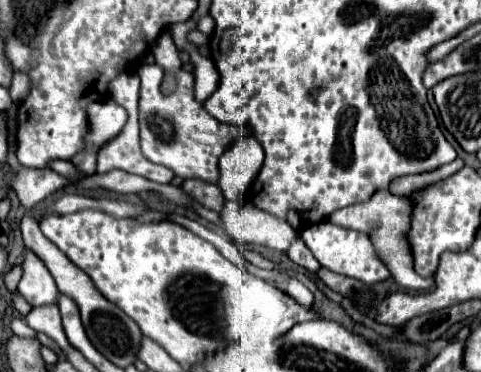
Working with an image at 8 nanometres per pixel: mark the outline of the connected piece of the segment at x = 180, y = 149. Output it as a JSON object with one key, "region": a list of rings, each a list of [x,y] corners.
{"region":[[[141,65],[139,67],[139,79],[141,79],[141,91],[139,91],[139,129],[141,129],[141,151],[151,163],[165,165],[175,175],[189,179],[205,179],[209,183],[217,183],[217,159],[221,157],[221,151],[233,139],[239,139],[243,133],[249,135],[249,131],[243,131],[239,127],[229,127],[223,123],[217,123],[201,103],[193,97],[193,75],[187,71],[175,71],[173,77],[177,81],[177,87],[173,93],[163,93],[161,83],[165,77],[165,71],[161,65]]]}

